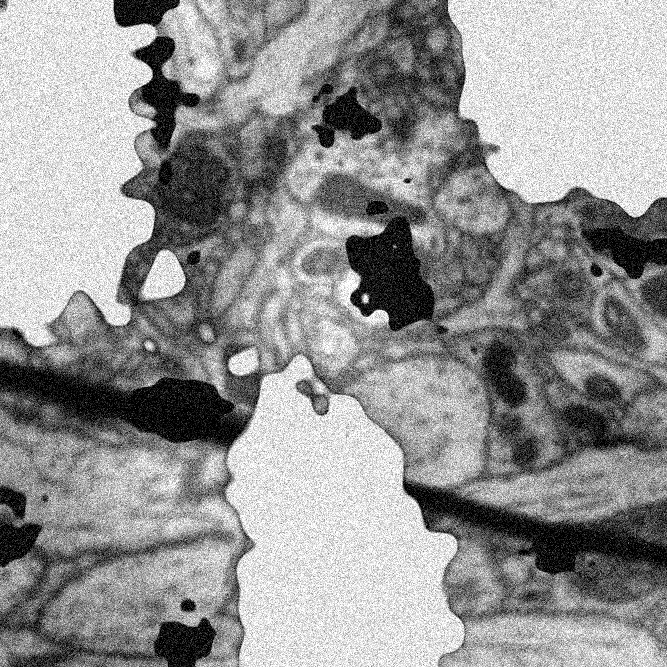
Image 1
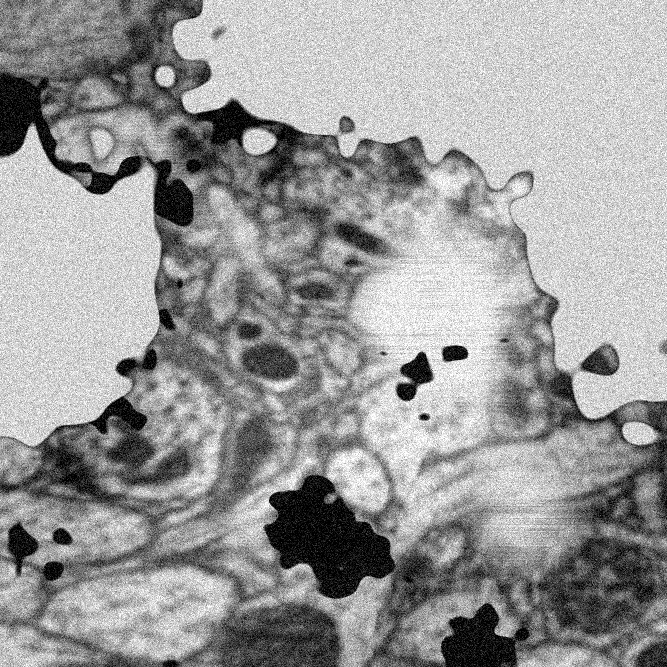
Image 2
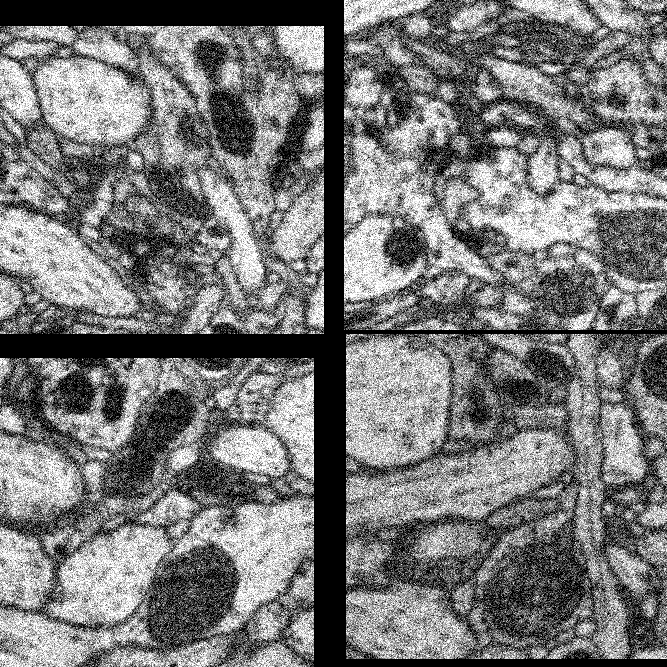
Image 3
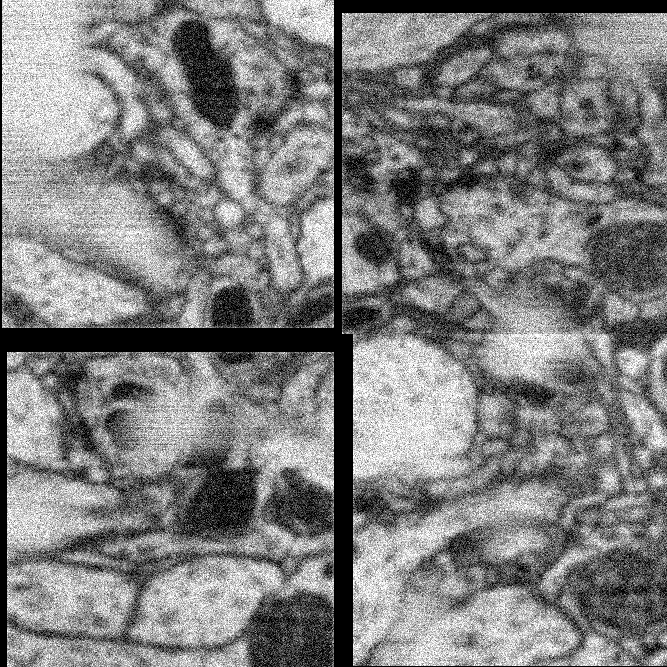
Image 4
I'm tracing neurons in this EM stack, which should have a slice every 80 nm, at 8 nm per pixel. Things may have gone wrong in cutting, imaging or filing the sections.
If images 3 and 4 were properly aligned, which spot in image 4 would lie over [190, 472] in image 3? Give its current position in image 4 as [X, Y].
[291, 501]

